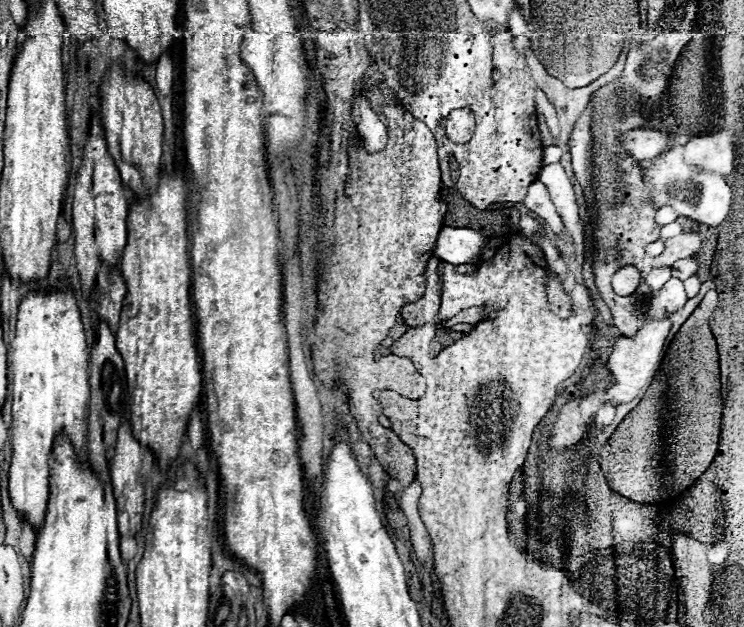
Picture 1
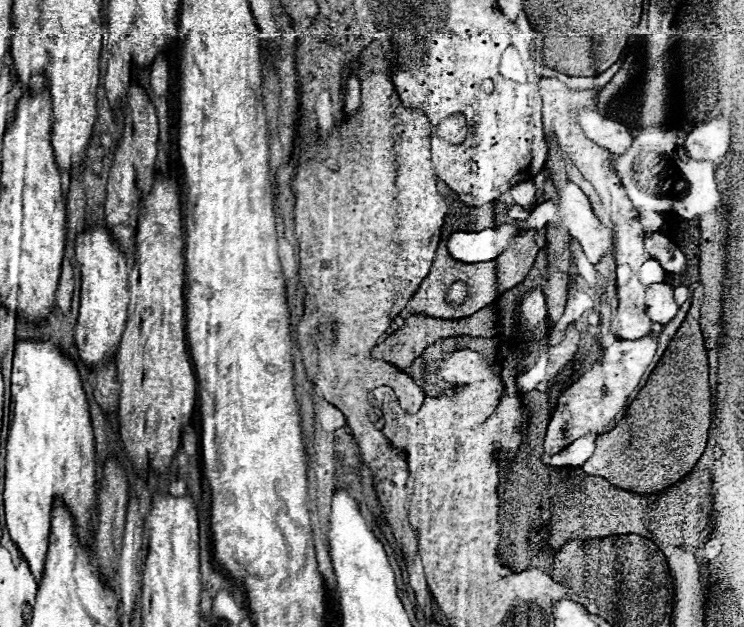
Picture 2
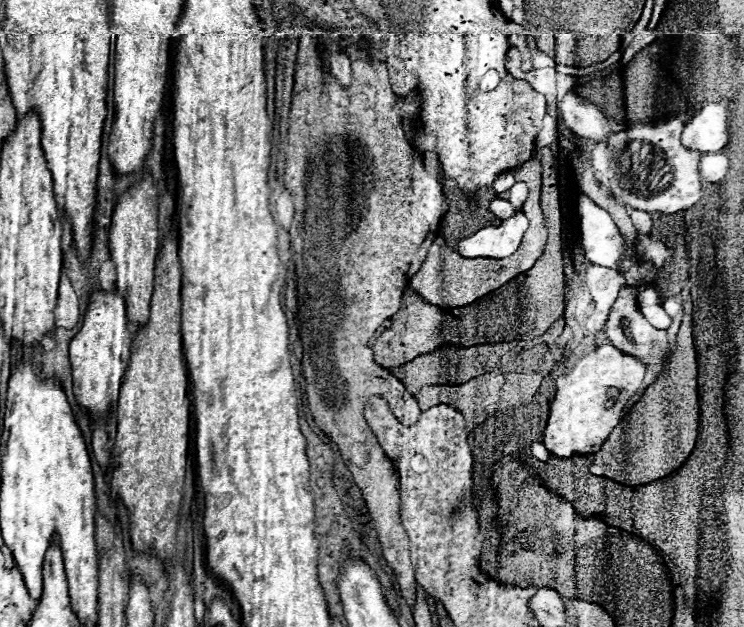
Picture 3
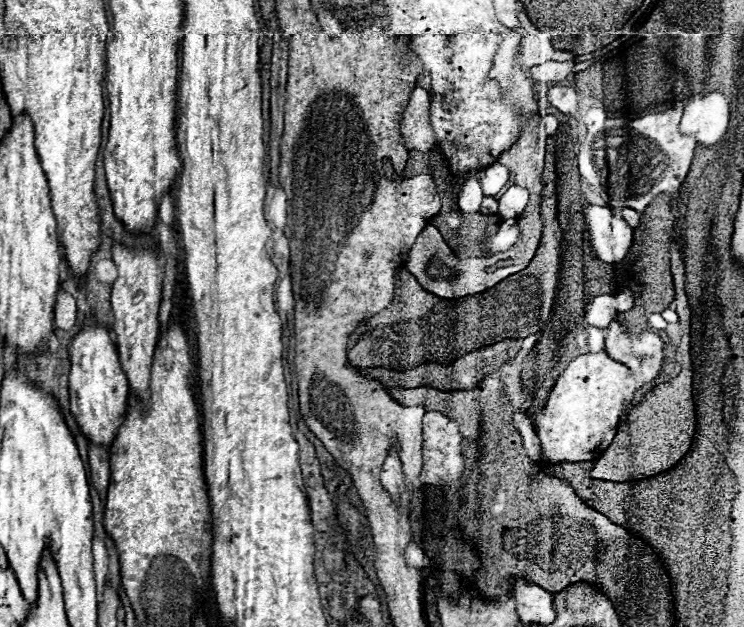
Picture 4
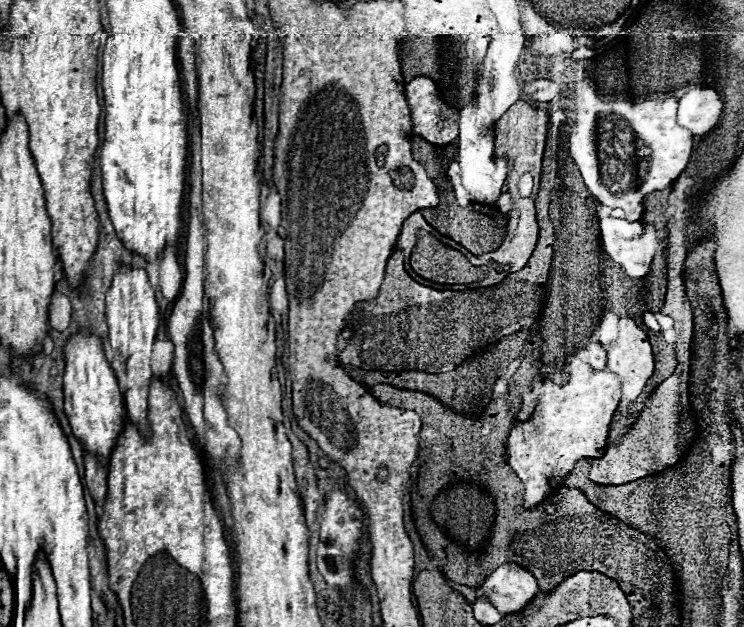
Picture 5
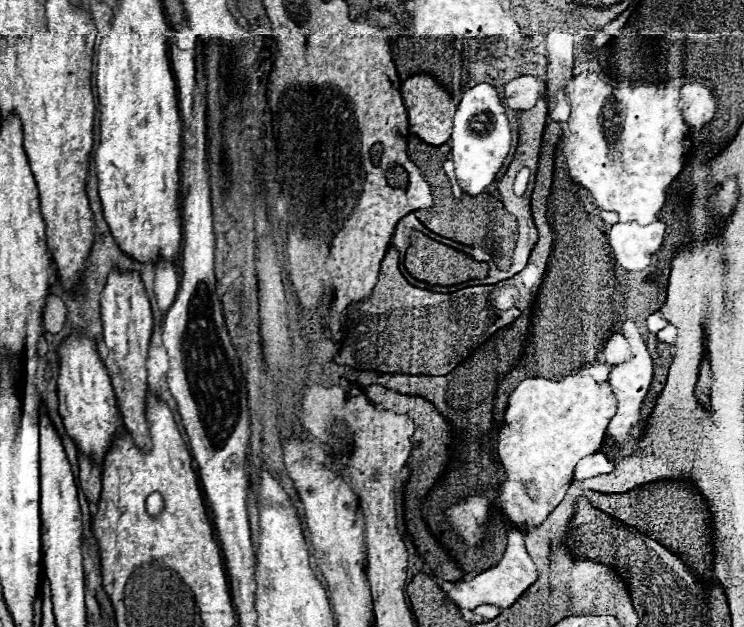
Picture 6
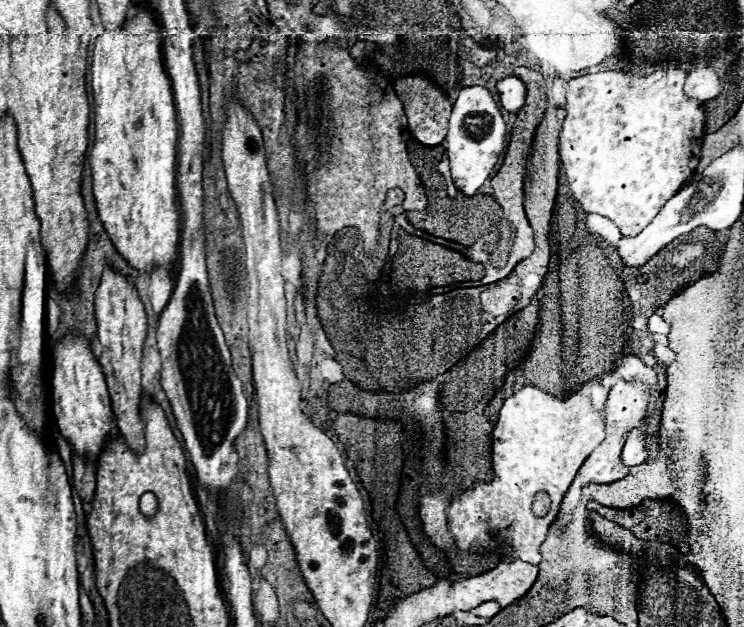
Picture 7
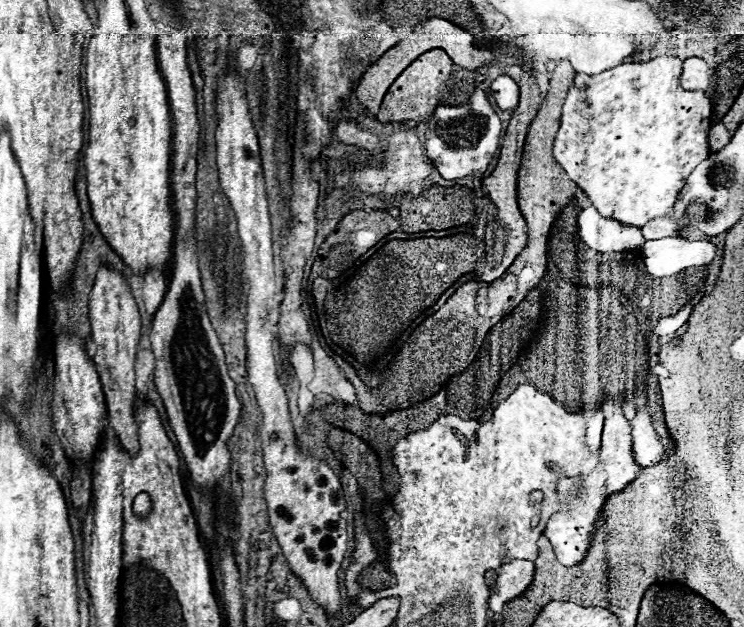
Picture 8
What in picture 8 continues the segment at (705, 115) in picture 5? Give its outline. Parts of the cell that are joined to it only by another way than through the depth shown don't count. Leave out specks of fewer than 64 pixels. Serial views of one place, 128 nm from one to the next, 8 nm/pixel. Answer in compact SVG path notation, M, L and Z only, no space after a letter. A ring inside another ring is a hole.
M686 58L684 66L682 66L682 78L680 84L684 90L706 90L708 82L710 82L712 72L708 70L706 62L702 58Z

